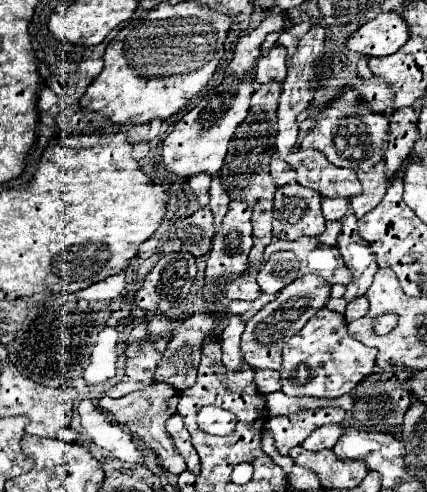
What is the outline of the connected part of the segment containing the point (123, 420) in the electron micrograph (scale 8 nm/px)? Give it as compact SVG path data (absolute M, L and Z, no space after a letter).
M152 383L148 385L146 389L142 391L136 391L136 393L130 393L126 397L120 397L120 399L112 399L112 397L102 397L100 399L100 409L102 411L108 411L114 415L116 423L119 425L125 425L130 428L132 433L138 435L138 439L146 445L146 447L140 447L142 450L143 460L144 454L151 454L154 458L157 458L160 469L172 473L172 475L180 475L182 471L187 469L182 455L176 451L174 447L174 441L172 437L166 431L165 423L168 417L172 413L176 413L176 405L178 405L178 399L180 399L180 393L172 387L172 385L162 385L162 383Z

